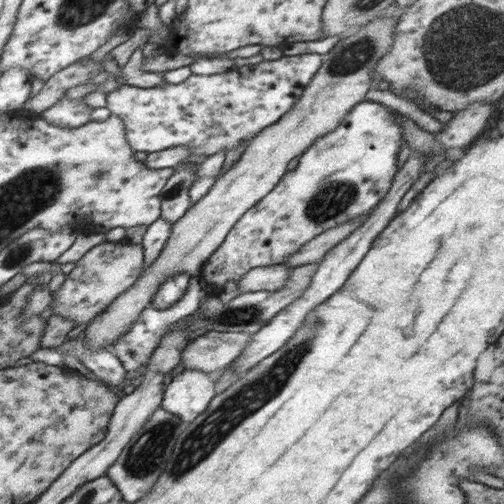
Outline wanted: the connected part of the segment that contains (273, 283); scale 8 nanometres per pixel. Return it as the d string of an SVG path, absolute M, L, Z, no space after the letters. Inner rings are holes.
M282 263L252 268L236 282L236 290L240 293L279 290L285 286L290 270L294 268Z

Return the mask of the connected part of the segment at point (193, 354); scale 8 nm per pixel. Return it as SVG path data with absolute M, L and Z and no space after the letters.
M207 331L182 348L181 366L215 376L238 358L250 338L247 332Z

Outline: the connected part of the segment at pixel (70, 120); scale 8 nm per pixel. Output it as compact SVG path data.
M65 96L61 97L53 107L39 114L43 121L59 128L77 128L90 121L90 113L93 109L85 105L84 96L77 101L69 101Z

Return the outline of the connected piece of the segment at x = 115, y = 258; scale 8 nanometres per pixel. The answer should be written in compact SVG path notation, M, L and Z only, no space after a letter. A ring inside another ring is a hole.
M105 240L93 246L74 262L63 283L52 292L55 297L55 301L49 304L53 306L52 315L71 319L76 326L93 319L136 282L144 269L143 264L144 250L141 244L119 244Z

